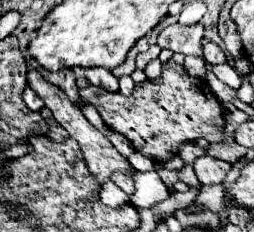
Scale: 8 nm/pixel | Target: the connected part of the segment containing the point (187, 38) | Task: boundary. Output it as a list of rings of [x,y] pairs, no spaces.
[[[173,24],[161,30],[157,38],[159,48],[169,48],[173,52],[181,54],[201,54],[201,38],[203,38],[203,24],[191,24],[191,26],[181,26]]]

